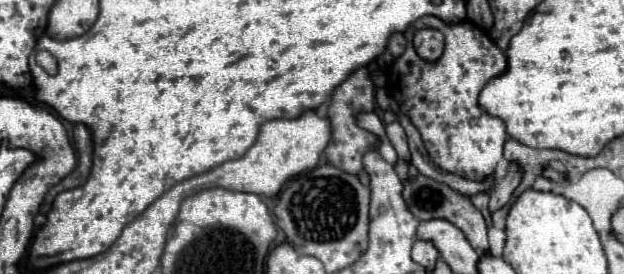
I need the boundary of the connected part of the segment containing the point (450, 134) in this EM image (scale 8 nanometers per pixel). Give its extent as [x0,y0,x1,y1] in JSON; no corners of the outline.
[394,17,506,181]

